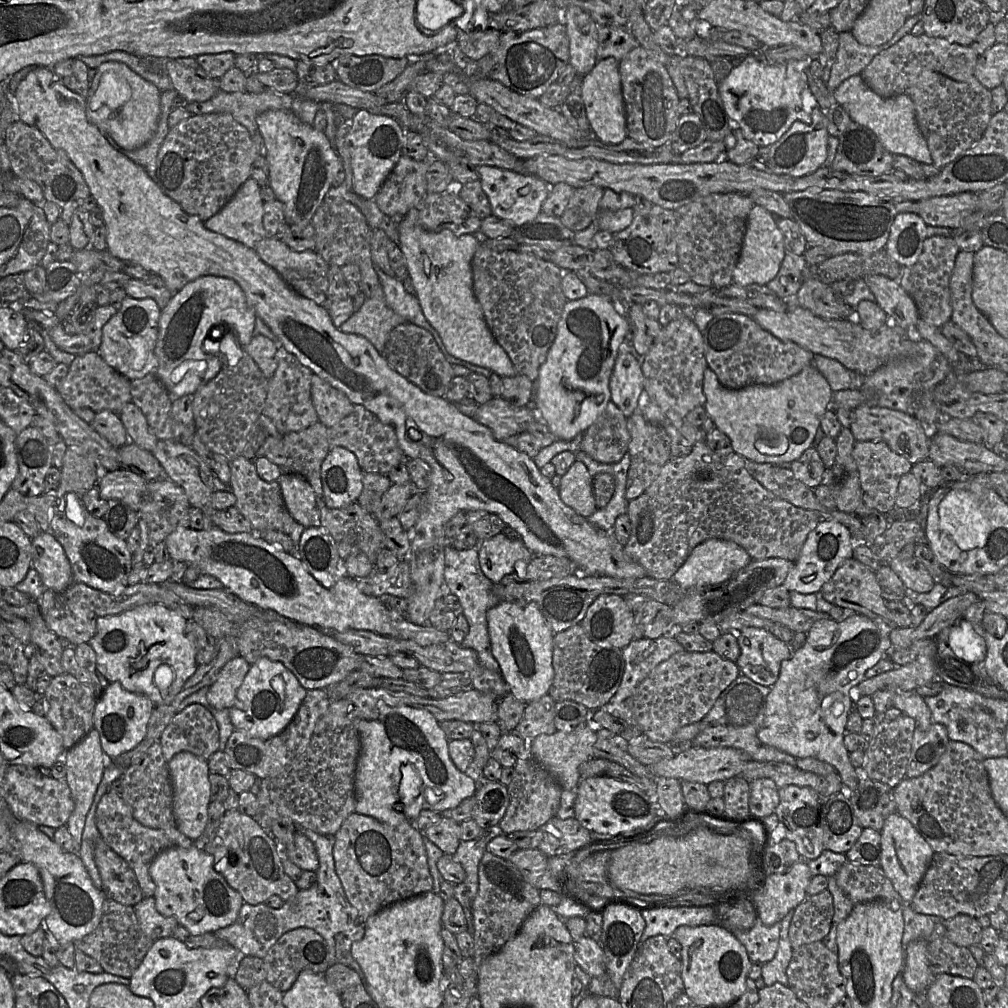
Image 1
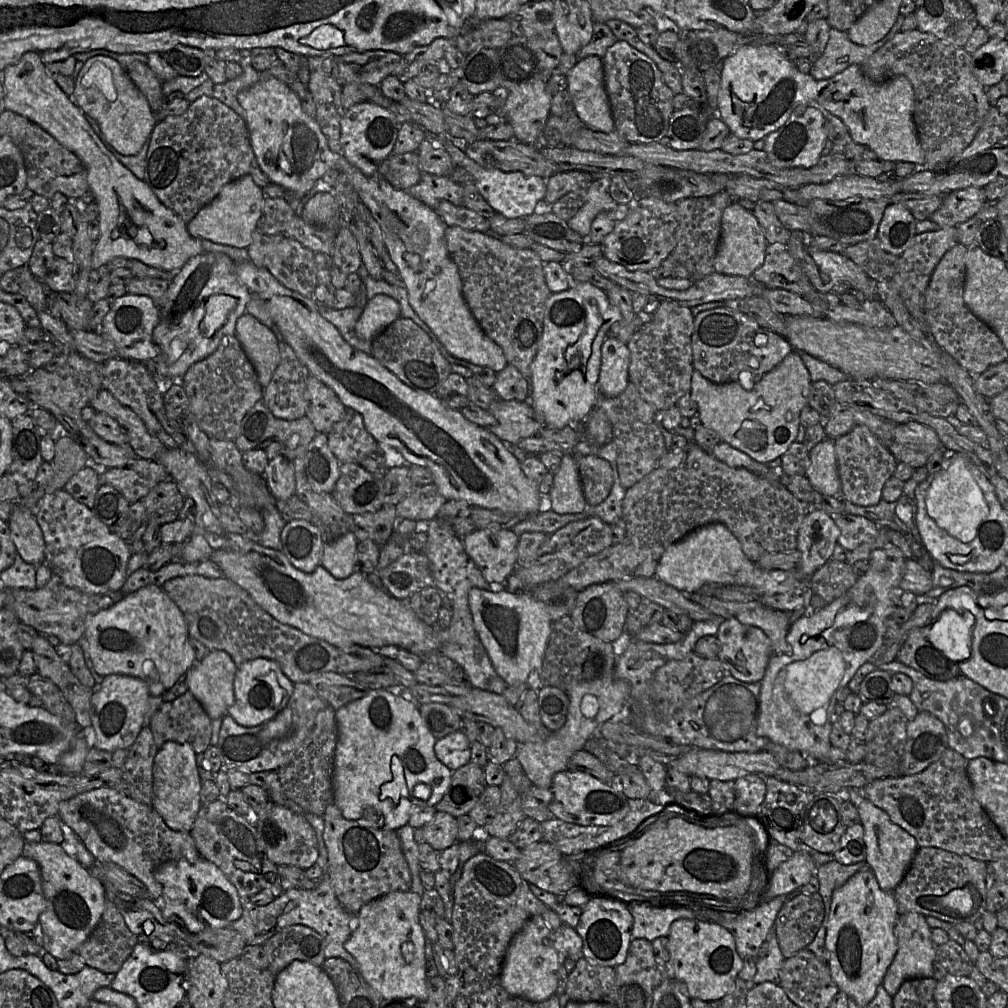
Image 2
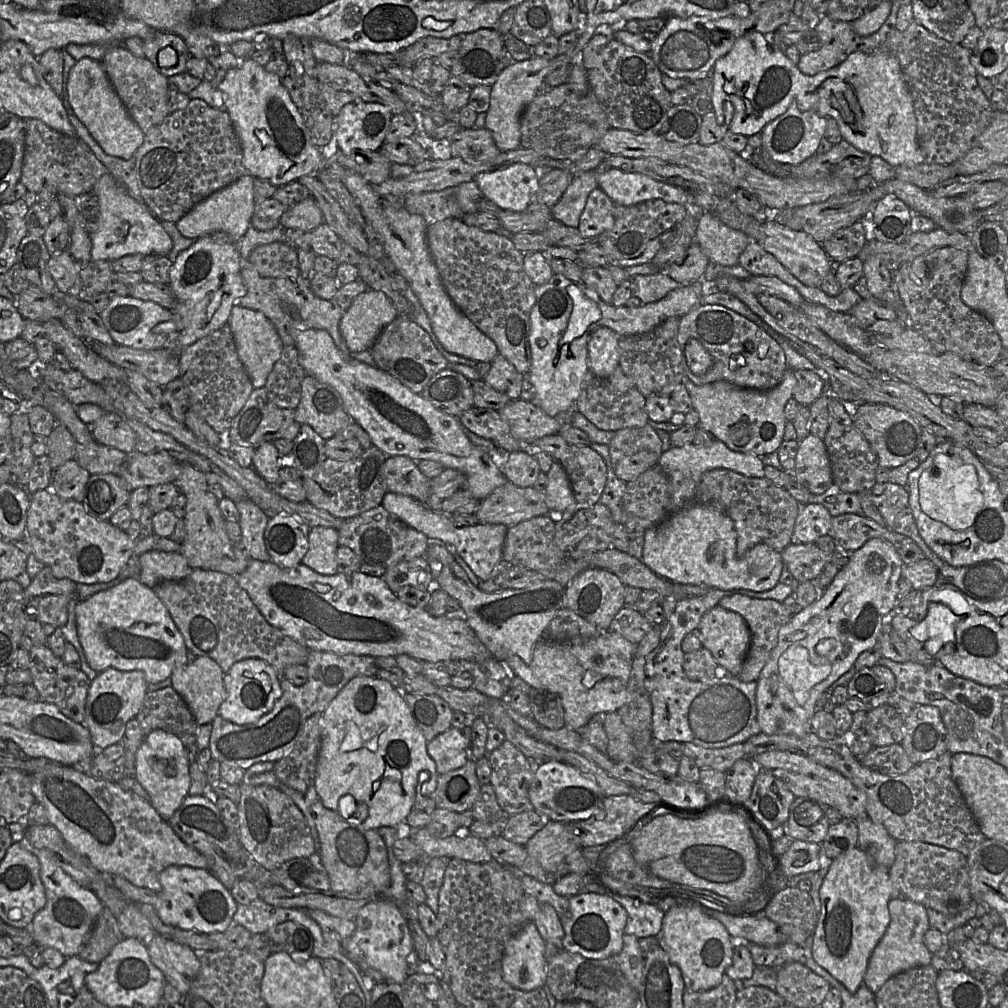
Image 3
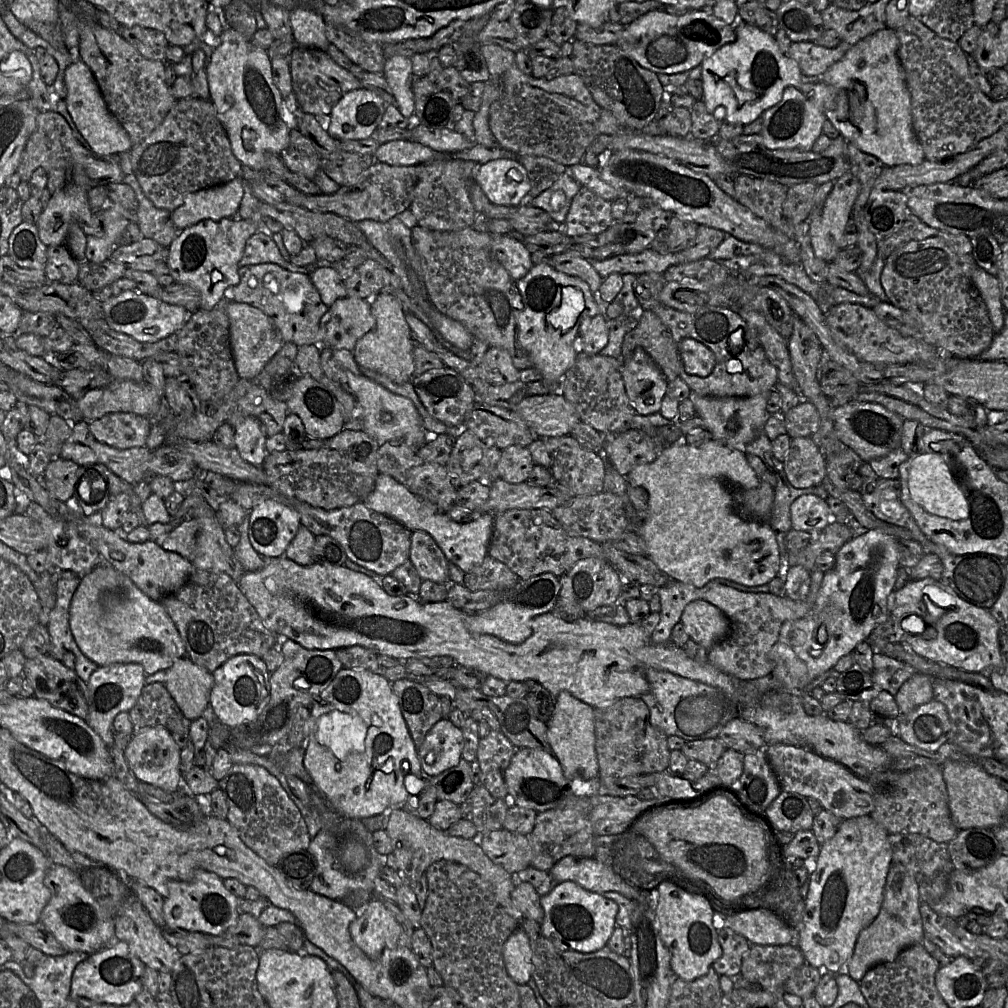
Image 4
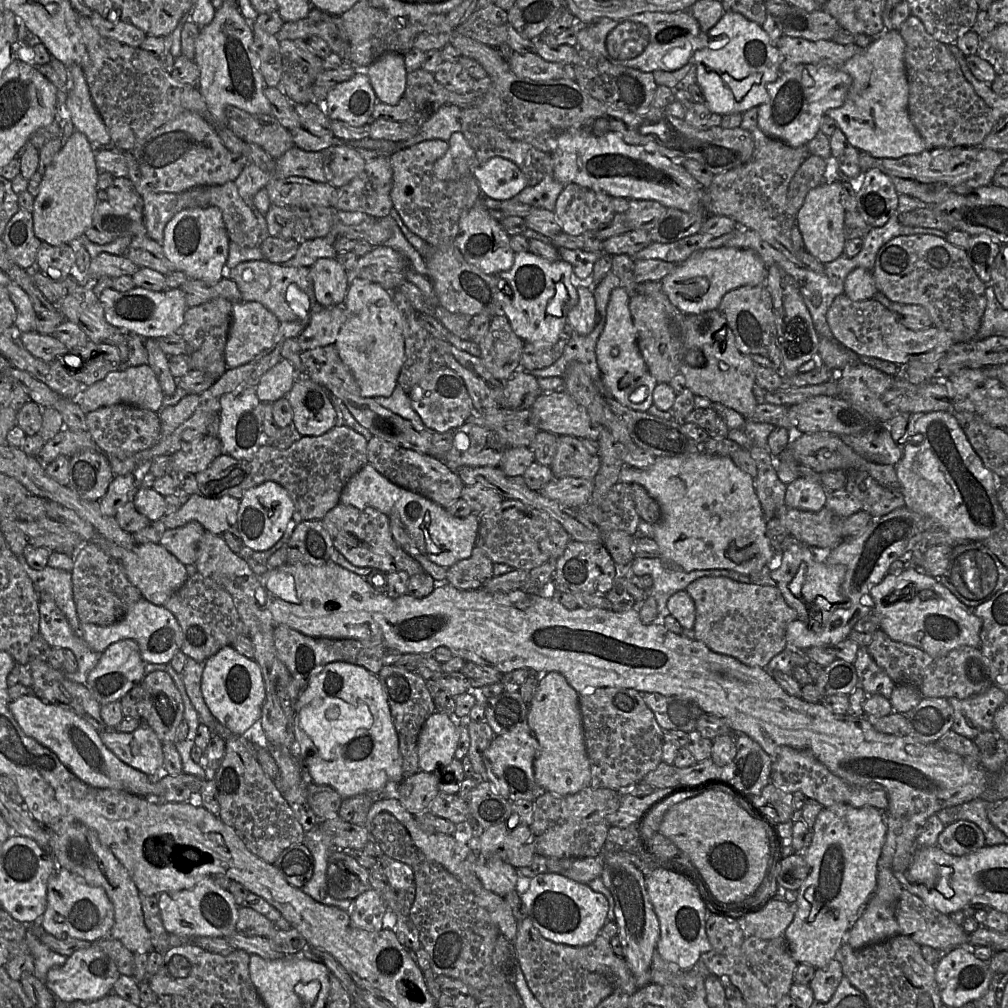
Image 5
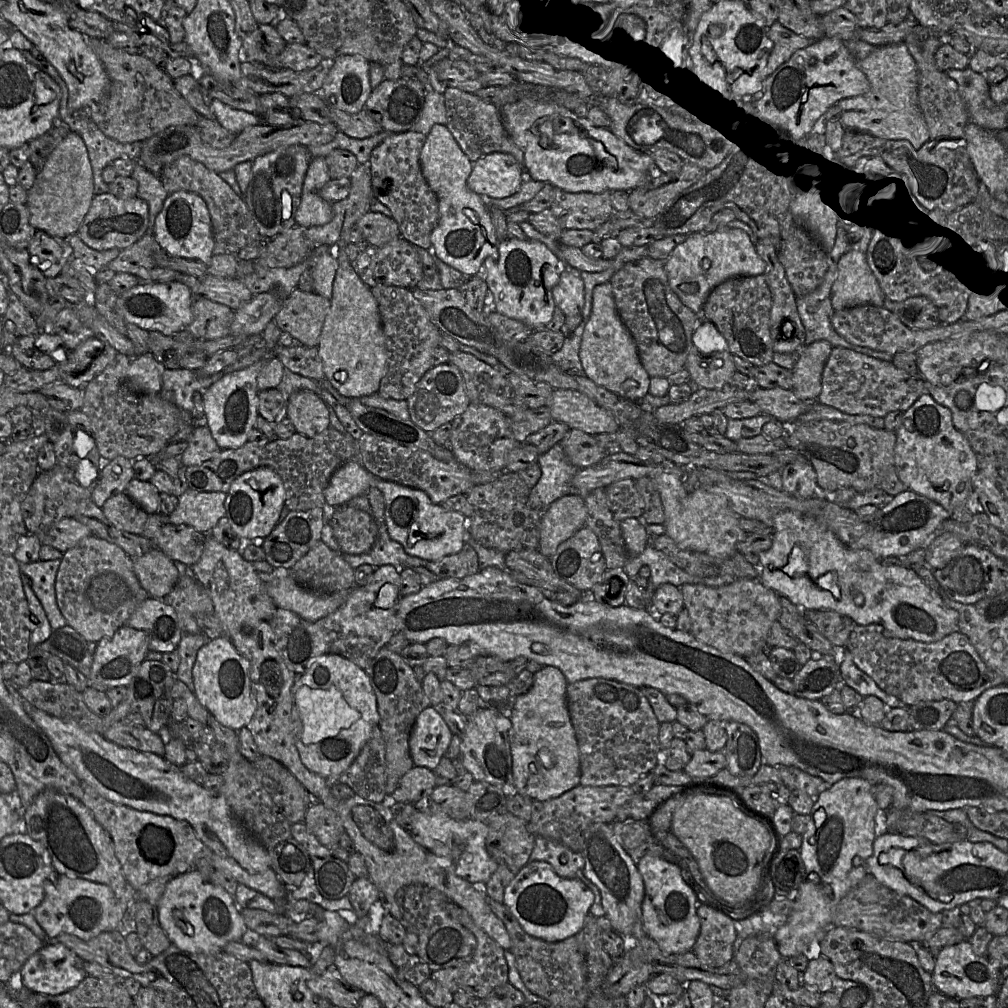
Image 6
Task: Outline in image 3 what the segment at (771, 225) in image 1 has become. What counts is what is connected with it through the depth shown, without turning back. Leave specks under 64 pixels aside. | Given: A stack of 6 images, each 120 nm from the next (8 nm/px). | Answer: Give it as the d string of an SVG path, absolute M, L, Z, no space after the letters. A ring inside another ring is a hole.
M700 212L696 242L711 263L735 266L750 238L744 232L727 226L714 215Z

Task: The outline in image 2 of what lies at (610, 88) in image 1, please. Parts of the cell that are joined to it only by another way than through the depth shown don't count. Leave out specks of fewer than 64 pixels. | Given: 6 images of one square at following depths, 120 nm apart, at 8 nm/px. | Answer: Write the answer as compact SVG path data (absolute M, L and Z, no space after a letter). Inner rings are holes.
M589 56L579 60L566 74L567 91L569 92L574 110L585 126L590 129L610 133L615 130L611 108L604 86L604 70L601 57Z

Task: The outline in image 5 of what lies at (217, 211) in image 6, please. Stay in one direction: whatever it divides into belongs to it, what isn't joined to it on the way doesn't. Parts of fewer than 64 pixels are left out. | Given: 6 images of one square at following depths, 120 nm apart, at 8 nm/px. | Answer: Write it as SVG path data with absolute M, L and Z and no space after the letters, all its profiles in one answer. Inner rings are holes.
M234 182L198 188L207 188L210 205L218 207L222 212L230 242L247 248L259 246L262 230L257 217L240 197Z

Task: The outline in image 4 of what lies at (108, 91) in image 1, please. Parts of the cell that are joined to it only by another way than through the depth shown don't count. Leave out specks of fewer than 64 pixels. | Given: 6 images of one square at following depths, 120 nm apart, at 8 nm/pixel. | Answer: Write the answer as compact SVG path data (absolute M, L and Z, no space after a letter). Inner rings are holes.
M77 57L65 70L65 84L67 94L64 100L67 110L81 135L92 147L92 151L99 155L130 152L133 145L129 134L108 110L90 68Z

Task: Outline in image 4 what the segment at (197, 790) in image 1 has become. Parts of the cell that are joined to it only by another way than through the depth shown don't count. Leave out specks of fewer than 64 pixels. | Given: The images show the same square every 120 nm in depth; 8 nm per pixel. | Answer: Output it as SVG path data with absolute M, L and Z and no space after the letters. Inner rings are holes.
M148 727L134 732L124 750L124 757L129 769L138 781L157 786L162 790L176 794L185 789L182 782L181 749L176 744L170 731L164 727Z

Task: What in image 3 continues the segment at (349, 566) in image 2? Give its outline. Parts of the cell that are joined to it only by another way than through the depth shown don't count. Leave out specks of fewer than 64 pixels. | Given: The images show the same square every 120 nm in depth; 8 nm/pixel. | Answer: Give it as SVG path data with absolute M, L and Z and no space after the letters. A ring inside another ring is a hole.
M316 526L310 529L309 550L302 564L323 575L335 575L341 567L337 560L339 544L338 530Z

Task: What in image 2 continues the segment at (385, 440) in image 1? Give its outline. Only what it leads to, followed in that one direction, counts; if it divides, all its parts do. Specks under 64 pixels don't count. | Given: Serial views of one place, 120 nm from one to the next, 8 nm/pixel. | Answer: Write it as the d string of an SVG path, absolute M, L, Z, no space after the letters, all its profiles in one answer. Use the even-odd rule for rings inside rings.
M347 409L343 420L326 435L329 448L340 463L359 464L368 455L380 452L377 441L365 428L362 415L352 409Z

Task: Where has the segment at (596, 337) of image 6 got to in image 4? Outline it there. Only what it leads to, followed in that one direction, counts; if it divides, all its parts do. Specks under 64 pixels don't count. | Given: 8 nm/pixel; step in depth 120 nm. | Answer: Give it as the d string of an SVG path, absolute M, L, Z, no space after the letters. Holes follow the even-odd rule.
M641 346L628 359L622 360L625 390L636 413L659 413L668 389L668 382L661 370Z

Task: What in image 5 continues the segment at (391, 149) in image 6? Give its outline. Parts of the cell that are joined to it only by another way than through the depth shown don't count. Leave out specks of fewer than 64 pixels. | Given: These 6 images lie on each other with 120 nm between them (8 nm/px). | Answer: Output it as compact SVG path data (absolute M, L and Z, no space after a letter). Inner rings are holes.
M430 139L389 155L393 169L393 209L414 234L433 248L453 242L459 231L461 216L471 209L481 196L479 186L471 174L455 180L440 180L435 176L434 164L447 150L447 142Z

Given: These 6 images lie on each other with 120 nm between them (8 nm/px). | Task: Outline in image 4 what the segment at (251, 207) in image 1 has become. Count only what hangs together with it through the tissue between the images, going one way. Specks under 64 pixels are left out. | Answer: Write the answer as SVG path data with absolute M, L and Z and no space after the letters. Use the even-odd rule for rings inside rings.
M238 177L223 185L190 193L171 213L175 228L182 231L203 220L238 218L245 182Z

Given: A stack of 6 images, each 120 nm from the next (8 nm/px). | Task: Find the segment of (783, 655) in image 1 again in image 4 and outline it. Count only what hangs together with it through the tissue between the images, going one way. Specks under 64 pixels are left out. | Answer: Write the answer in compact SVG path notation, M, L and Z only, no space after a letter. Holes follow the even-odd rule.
M694 600L684 609L680 622L695 642L708 650L726 638L730 631L730 621L713 604L705 600Z

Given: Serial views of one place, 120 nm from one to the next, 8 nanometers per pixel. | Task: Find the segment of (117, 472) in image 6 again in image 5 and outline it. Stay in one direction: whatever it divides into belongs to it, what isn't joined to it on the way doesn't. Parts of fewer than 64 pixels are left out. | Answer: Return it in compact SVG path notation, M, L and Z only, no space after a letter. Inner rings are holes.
M135 473L115 475L104 497L99 501L101 512L115 517L117 511L127 502L131 502L137 490Z

